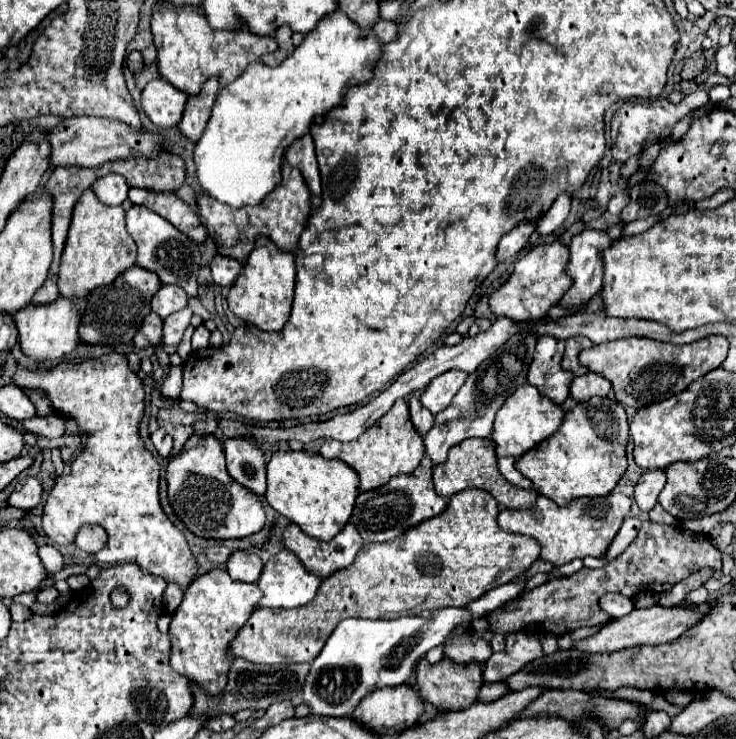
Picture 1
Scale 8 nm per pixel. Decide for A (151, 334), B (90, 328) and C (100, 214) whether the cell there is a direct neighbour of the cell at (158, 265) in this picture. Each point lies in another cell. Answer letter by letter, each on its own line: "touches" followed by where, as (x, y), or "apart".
A: apart
B: touches (151, 272)
C: touches (131, 237)

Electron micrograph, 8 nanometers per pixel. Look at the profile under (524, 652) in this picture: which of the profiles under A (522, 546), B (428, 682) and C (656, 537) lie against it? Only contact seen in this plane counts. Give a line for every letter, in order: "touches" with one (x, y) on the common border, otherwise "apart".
A: apart
B: touches (482, 673)
C: touches (521, 630)

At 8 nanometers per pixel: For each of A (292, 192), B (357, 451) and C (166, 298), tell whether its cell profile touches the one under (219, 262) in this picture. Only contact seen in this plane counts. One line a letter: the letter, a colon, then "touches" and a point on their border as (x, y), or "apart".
A: touches (230, 257)
B: apart
C: apart

